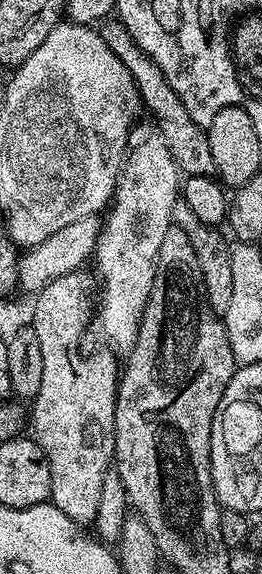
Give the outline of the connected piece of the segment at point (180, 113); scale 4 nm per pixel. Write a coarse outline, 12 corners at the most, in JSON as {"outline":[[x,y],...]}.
{"outline":[[119,18],[102,42],[136,79],[143,107],[185,177],[212,176],[207,131]]}

